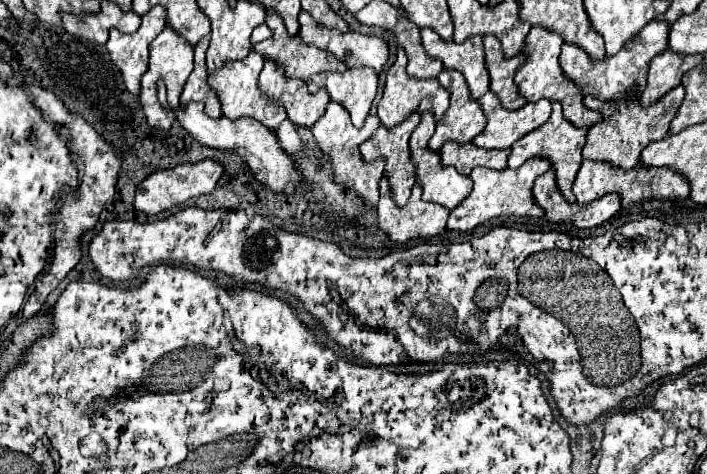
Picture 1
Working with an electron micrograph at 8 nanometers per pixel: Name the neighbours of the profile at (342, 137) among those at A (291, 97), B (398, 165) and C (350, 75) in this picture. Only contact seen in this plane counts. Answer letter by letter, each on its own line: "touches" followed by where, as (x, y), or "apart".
A: touches (321, 115)
B: touches (376, 158)
C: touches (349, 114)

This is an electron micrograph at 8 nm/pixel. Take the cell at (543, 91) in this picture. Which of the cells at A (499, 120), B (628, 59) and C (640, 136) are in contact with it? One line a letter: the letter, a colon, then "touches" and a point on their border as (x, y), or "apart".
A: touches (540, 99)
B: touches (564, 72)
C: touches (593, 110)

